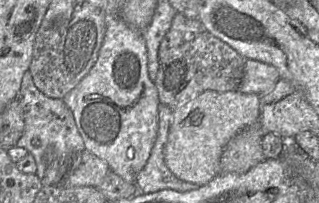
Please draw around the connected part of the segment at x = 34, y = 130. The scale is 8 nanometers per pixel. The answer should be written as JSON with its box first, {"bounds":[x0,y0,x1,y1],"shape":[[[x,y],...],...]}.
{"bounds":[16,71,85,187],"shape":[[[28,71],[22,77],[18,99],[24,119],[24,130],[16,146],[26,149],[34,157],[37,166],[35,174],[43,187],[62,185],[73,156],[85,148],[73,113],[62,99],[47,97],[39,91]]]}

